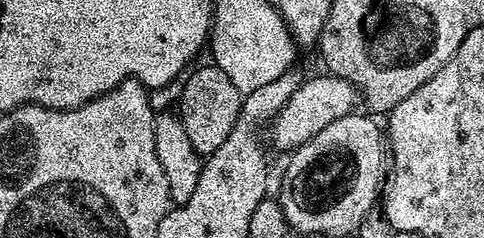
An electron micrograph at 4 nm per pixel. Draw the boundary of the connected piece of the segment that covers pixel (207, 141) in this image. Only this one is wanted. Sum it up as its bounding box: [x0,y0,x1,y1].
[178,64,242,156]

